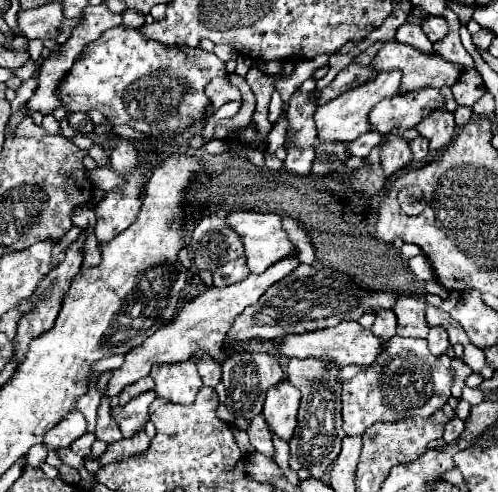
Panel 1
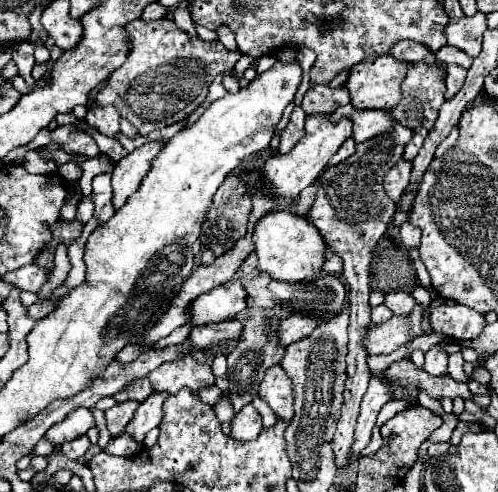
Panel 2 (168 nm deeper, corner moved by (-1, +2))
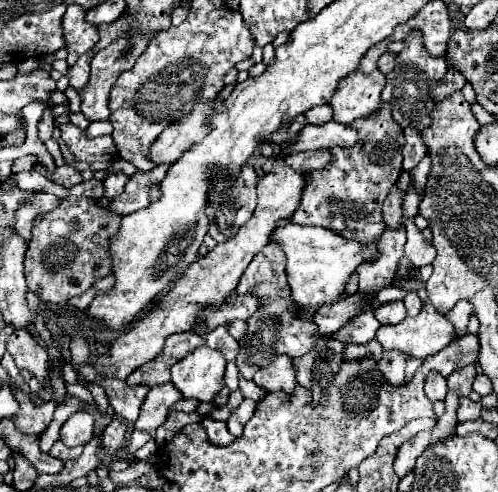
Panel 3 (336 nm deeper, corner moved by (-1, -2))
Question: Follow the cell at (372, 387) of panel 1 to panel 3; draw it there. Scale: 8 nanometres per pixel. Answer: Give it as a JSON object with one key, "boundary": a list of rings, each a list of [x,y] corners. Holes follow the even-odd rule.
{"boundary":[[[460,396],[458,402],[460,402],[460,406],[458,406],[458,420],[460,420],[460,422],[480,418],[480,410],[482,410],[480,402],[472,402],[472,400],[466,398],[466,396]]]}

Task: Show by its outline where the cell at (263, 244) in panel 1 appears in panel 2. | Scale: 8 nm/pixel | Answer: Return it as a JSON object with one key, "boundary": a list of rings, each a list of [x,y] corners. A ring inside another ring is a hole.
{"boundary":[[[272,212],[264,216],[256,224],[252,240],[256,244],[258,268],[268,272],[274,280],[286,284],[318,280],[326,260],[326,250],[330,248],[320,230],[308,218],[296,216],[292,212]]]}

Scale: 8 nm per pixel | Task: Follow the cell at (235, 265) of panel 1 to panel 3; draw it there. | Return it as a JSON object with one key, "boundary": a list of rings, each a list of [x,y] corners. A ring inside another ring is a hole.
{"boundary":[[[270,242],[248,264],[248,268],[242,274],[240,284],[236,288],[238,298],[252,292],[252,296],[256,296],[260,300],[258,310],[248,318],[248,330],[240,338],[240,352],[238,352],[238,358],[236,358],[236,366],[240,370],[240,376],[244,376],[246,380],[252,380],[254,374],[260,368],[272,364],[272,360],[276,356],[280,356],[280,354],[288,354],[292,358],[304,356],[304,352],[308,352],[312,348],[312,344],[316,342],[314,322],[292,314],[294,302],[290,300],[288,294],[286,296],[282,294],[282,292],[286,292],[284,288],[288,288],[286,274],[284,274],[284,252],[280,248],[276,248],[276,244]],[[292,344],[294,344],[294,350],[290,350]]]}

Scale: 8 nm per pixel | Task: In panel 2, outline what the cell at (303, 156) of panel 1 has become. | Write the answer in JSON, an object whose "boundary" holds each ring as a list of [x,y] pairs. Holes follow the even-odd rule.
{"boundary":[[[296,106],[290,114],[290,122],[288,126],[284,128],[282,136],[280,136],[280,154],[288,152],[294,148],[296,140],[300,140],[300,136],[304,136],[304,120],[306,120],[306,114],[300,106]]]}

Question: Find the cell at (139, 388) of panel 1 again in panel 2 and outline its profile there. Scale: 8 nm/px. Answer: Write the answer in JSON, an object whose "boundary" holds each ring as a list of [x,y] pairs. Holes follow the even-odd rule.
{"boundary":[[[140,378],[140,380],[132,380],[126,388],[122,388],[120,392],[114,394],[116,402],[126,402],[126,400],[136,400],[136,402],[144,402],[150,394],[154,392],[152,384],[148,378]]]}

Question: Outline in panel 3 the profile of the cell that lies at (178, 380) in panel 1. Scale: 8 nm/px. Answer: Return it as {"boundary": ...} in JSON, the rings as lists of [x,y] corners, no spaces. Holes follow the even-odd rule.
{"boundary":[[[200,346],[172,366],[170,382],[184,398],[212,402],[224,386],[226,364],[218,350]]]}

